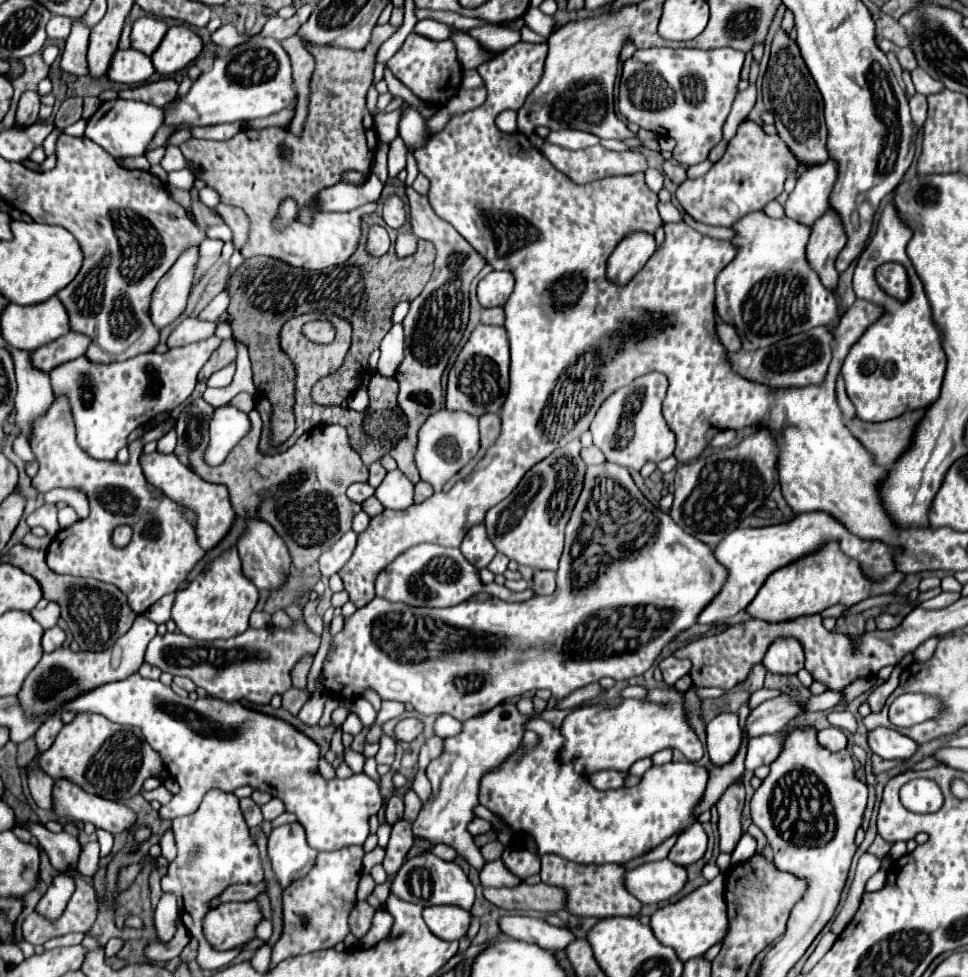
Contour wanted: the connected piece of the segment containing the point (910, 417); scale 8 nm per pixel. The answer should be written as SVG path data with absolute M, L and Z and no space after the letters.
M925 409L907 411L905 415L883 423L863 423L861 419L853 419L847 427L861 441L861 445L875 455L879 465L893 467L893 463L911 447L915 427L923 415Z

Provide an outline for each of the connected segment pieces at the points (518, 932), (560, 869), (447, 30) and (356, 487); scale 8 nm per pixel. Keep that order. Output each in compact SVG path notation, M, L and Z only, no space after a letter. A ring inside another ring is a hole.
M505 915L499 919L499 929L505 937L533 943L539 945L541 949L551 949L551 951L553 949L563 951L575 939L569 929L559 929L547 925L547 921L543 919L533 919L533 917Z
M559 855L541 857L541 881L567 891L567 911L575 917L635 917L641 911L641 903L627 893L623 885L625 869L615 863L607 865L580 865L571 863Z
M417 21L413 31L417 35L423 35L423 37L429 37L429 39L435 39L435 41L445 41L453 33L451 27L447 27L443 23L437 23L437 21Z
M353 483L349 489L347 489L347 497L355 503L363 503L367 497L371 497L375 493L375 489L371 489L369 483Z

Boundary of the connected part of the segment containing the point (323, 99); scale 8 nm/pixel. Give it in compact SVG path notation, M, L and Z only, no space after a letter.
M391 23L375 25L375 31L371 33L371 39L369 39L369 43L367 43L367 47L365 47L363 51L347 51L347 49L343 49L343 47L307 47L307 43L303 43L303 47L305 47L305 49L313 55L313 59L315 59L315 71L313 71L311 81L309 81L309 89L311 89L311 91L309 91L309 109L307 109L307 121L305 121L305 125L303 125L303 133L301 133L301 135L293 135L291 129L289 129L289 125L283 125L283 127L265 127L265 129L243 129L239 135L235 135L235 137L229 139L229 141L191 139L191 141L187 141L187 143L181 145L181 151L183 151L185 159L189 161L189 169L193 171L193 175L195 175L197 179L205 181L207 187L215 189L215 191L219 193L219 197L221 197L221 203L233 205L233 207L239 207L239 209L245 211L245 215L247 215L247 219L249 219L249 237L247 237L245 245L239 249L243 257L267 255L267 257L273 257L273 259L281 259L281 261L285 261L285 263L289 263L289 265L293 265L293 267L303 267L303 269L325 269L325 267L331 267L331 265L339 265L339 263L347 261L347 259L353 255L353 251L355 251L355 247L357 247L357 243L359 243L359 239L361 239L361 227L359 227L359 225L361 225L361 215L373 213L373 211L375 211L375 203L367 203L367 205L357 207L357 209L347 211L347 213L315 211L315 213L313 213L313 221L311 221L309 225L305 225L305 223L301 223L301 221L295 219L293 223L289 223L289 225L287 225L285 229L281 229L281 231L275 229L273 223L275 223L275 219L279 217L279 205L281 205L283 199L287 199L287 197L295 199L297 205L299 205L299 209L301 209L301 207L305 207L305 205L309 205L311 199L315 199L317 193L319 193L321 189L327 189L327 187L333 187L335 183L339 183L339 181L341 181L341 173L345 173L347 169L353 169L353 171L359 171L359 173L365 173L365 175L371 171L371 163L373 163L373 155L375 155L375 145L377 145L377 133L375 133L375 129L373 129L373 117L371 117L371 113L367 111L367 105L365 105L365 93L367 93L367 89L369 89L371 83L373 83L373 67L375 67L377 51L379 51L381 43L387 41L397 29L399 29L399 27L393 27Z

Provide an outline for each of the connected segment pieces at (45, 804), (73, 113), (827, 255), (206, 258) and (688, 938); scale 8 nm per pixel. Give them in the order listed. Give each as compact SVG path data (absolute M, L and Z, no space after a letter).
M33 771L27 775L27 781L29 781L29 791L33 801L41 809L51 811L53 809L53 779L41 771Z
M69 97L61 103L59 113L55 115L55 127L63 129L67 125L73 125L75 121L81 119L81 97Z
M829 209L821 219L815 221L811 229L811 239L807 243L807 261L811 269L819 275L823 287L833 291L839 281L839 273L835 271L835 257L845 247L845 233L839 221L839 215Z
M203 239L203 243L199 245L199 265L197 265L197 271L195 271L195 281L203 275L203 271L207 271L219 257L221 257L221 247L223 247L223 241L217 241L217 239Z
M717 875L713 881L701 885L693 893L685 895L677 903L669 903L651 915L653 933L659 943L673 947L681 961L705 955L709 947L723 941L727 935L727 905L725 905L725 875Z

